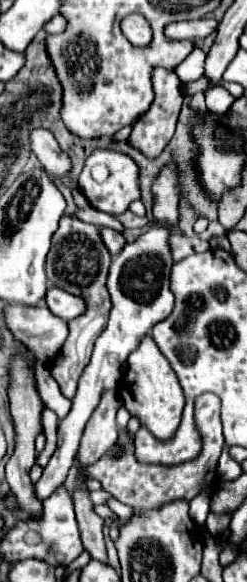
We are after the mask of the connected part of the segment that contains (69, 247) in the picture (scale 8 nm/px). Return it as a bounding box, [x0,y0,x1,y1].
[46,216,110,400]

